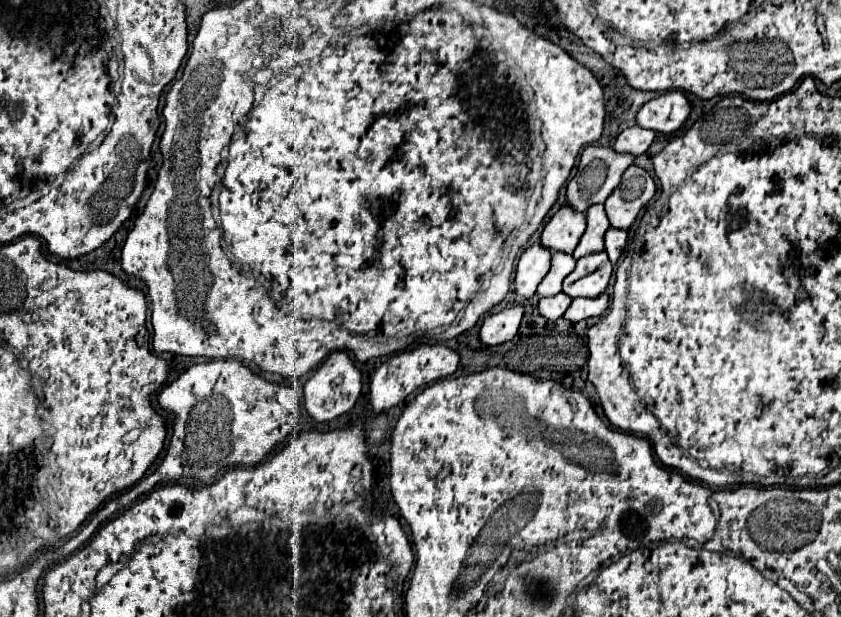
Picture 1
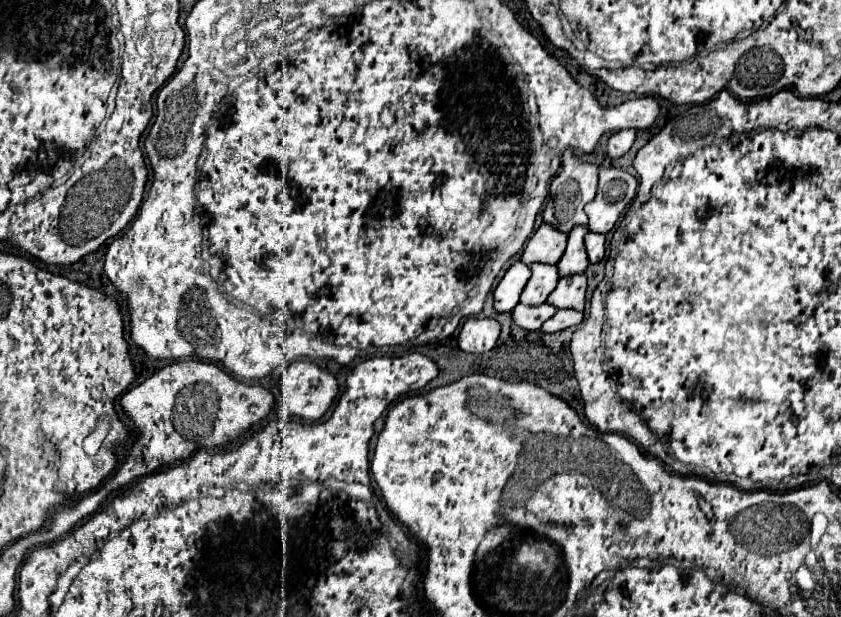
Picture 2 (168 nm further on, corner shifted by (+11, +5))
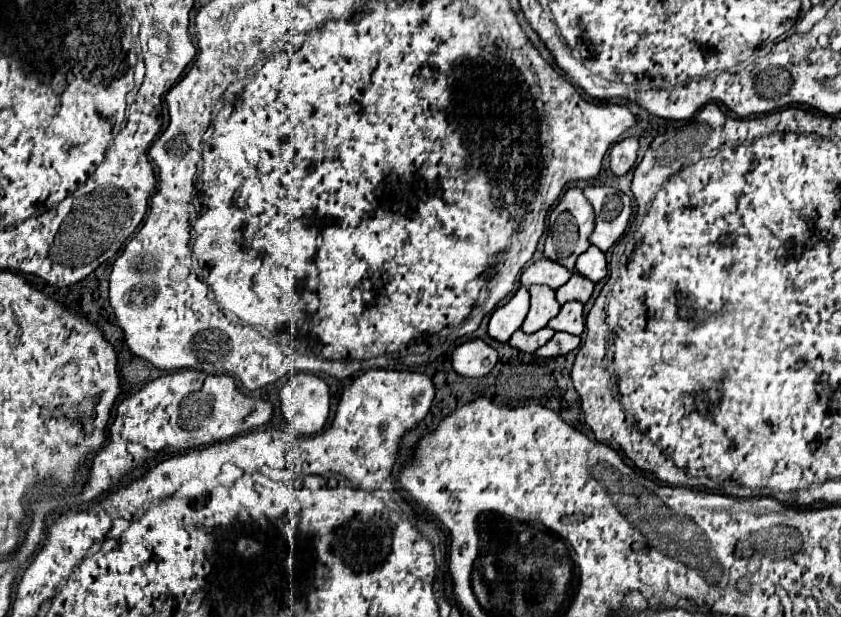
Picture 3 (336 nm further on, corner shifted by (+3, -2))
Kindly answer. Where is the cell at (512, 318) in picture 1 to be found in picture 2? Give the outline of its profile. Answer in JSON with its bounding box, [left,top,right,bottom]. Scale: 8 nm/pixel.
[459,318,501,354]

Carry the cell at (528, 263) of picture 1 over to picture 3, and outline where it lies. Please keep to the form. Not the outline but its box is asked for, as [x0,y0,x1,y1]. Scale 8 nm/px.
[487,287,529,343]

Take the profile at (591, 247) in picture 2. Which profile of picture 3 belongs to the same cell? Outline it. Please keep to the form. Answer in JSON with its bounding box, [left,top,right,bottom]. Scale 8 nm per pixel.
[573,247,607,283]

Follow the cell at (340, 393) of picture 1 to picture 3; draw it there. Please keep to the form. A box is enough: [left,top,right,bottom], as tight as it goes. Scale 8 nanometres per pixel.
[281,373,329,435]

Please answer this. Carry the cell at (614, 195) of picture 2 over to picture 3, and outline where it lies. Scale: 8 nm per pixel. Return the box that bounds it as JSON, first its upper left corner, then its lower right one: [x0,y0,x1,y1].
[583,187,631,253]

